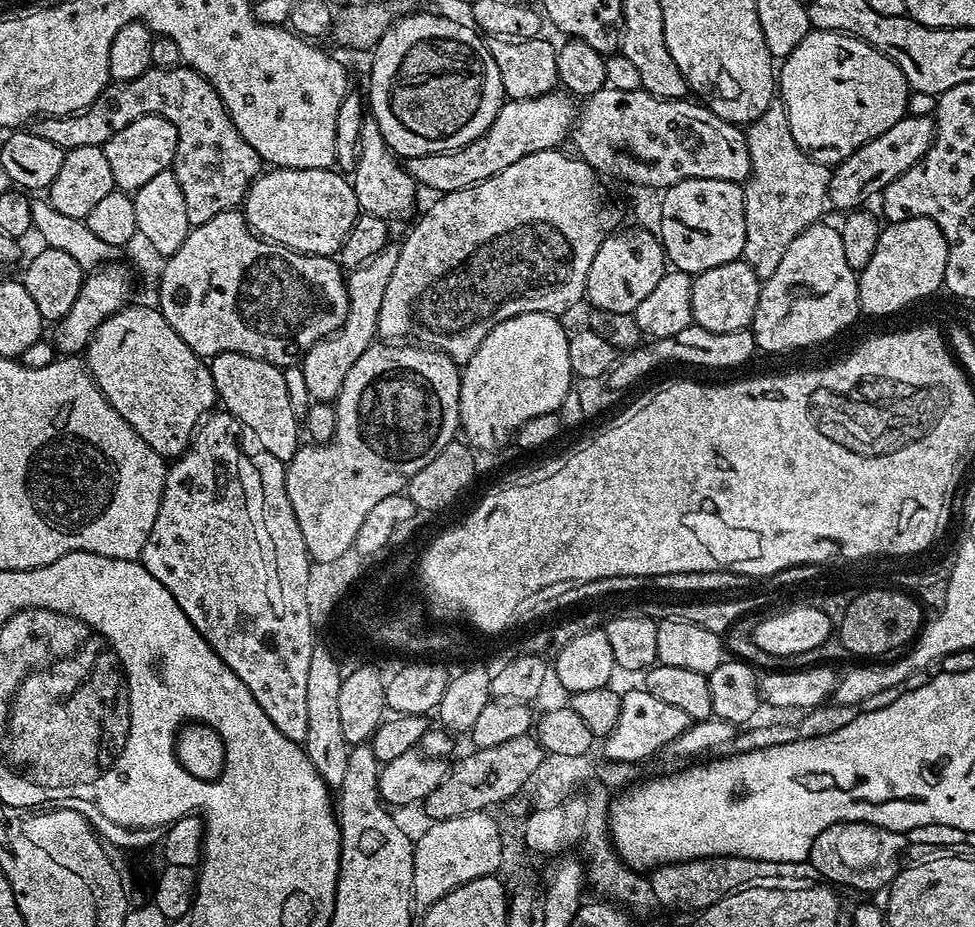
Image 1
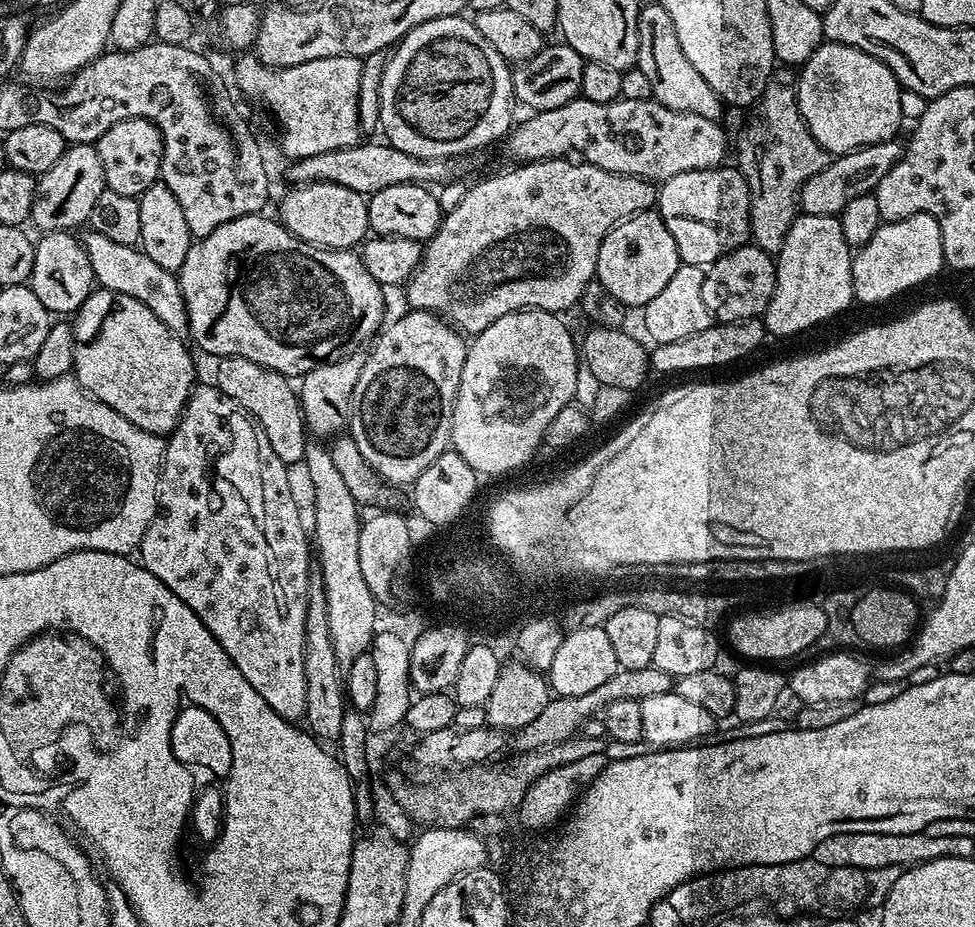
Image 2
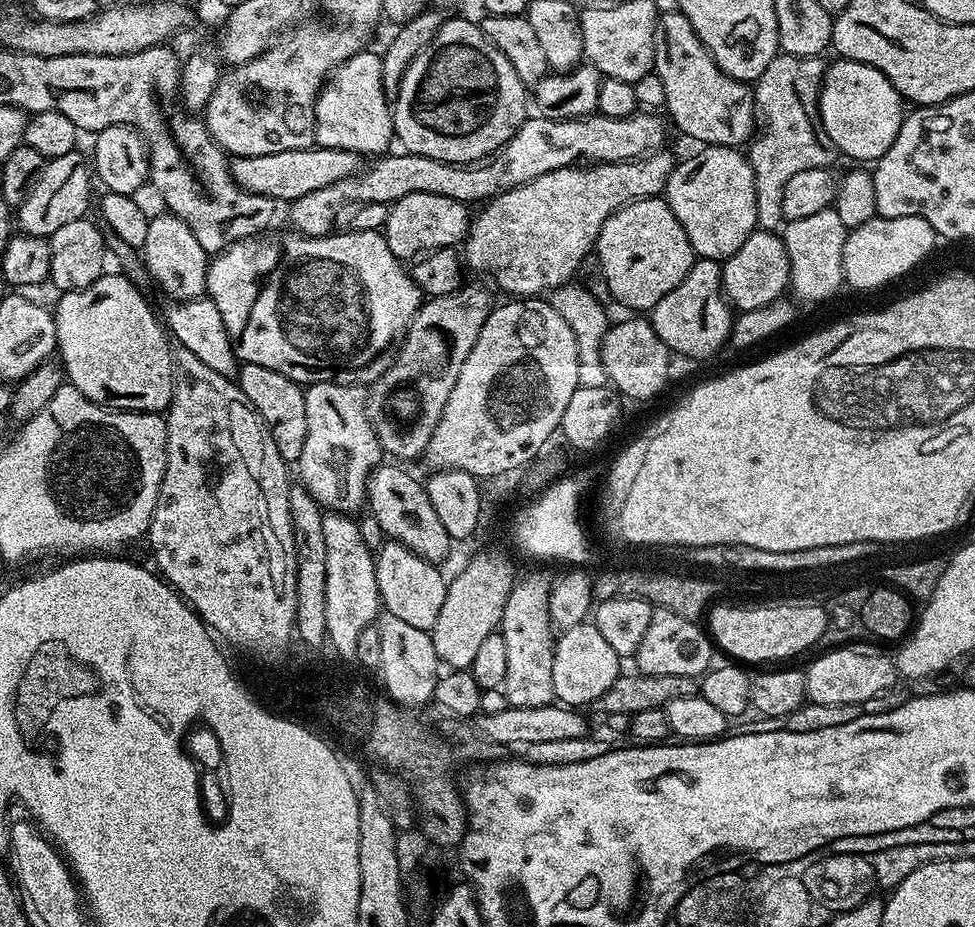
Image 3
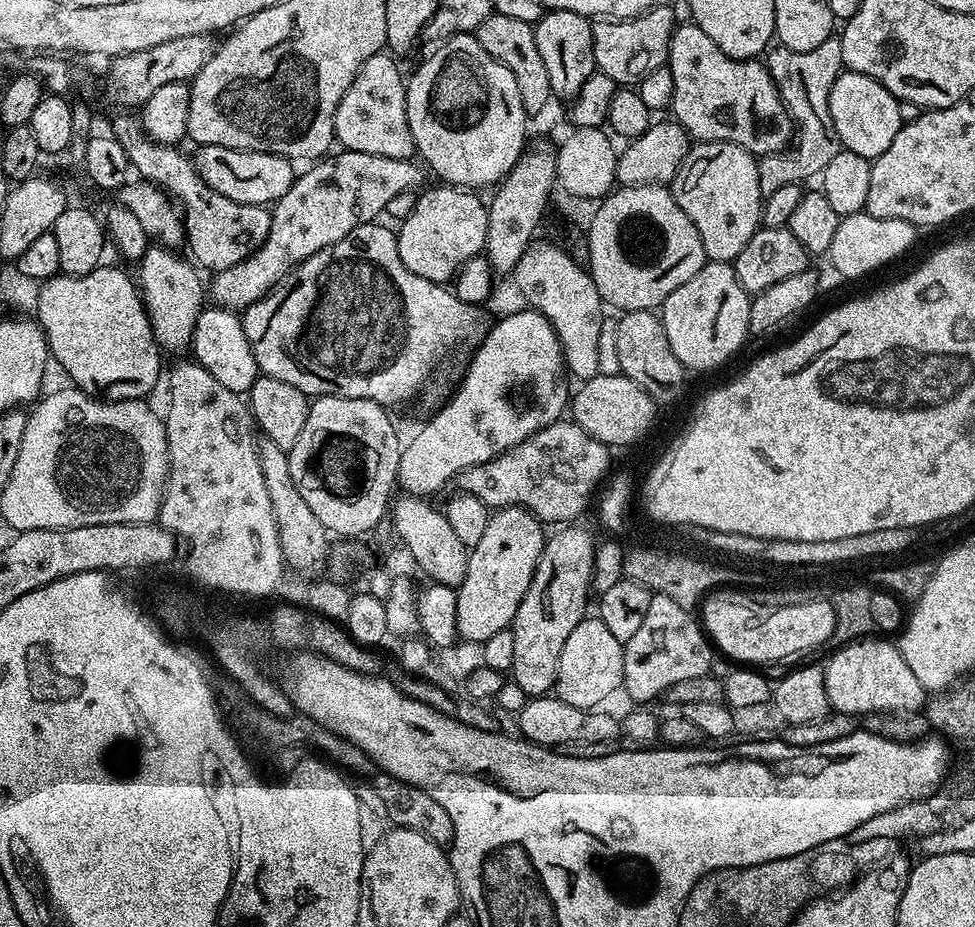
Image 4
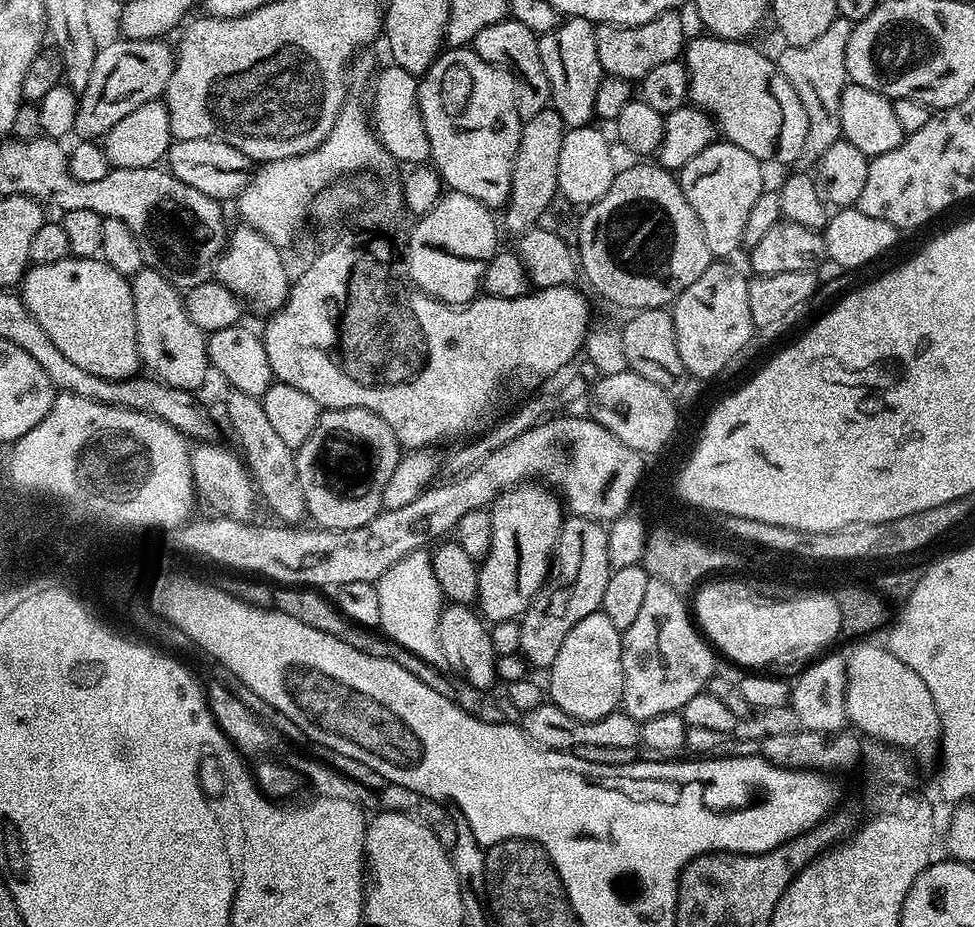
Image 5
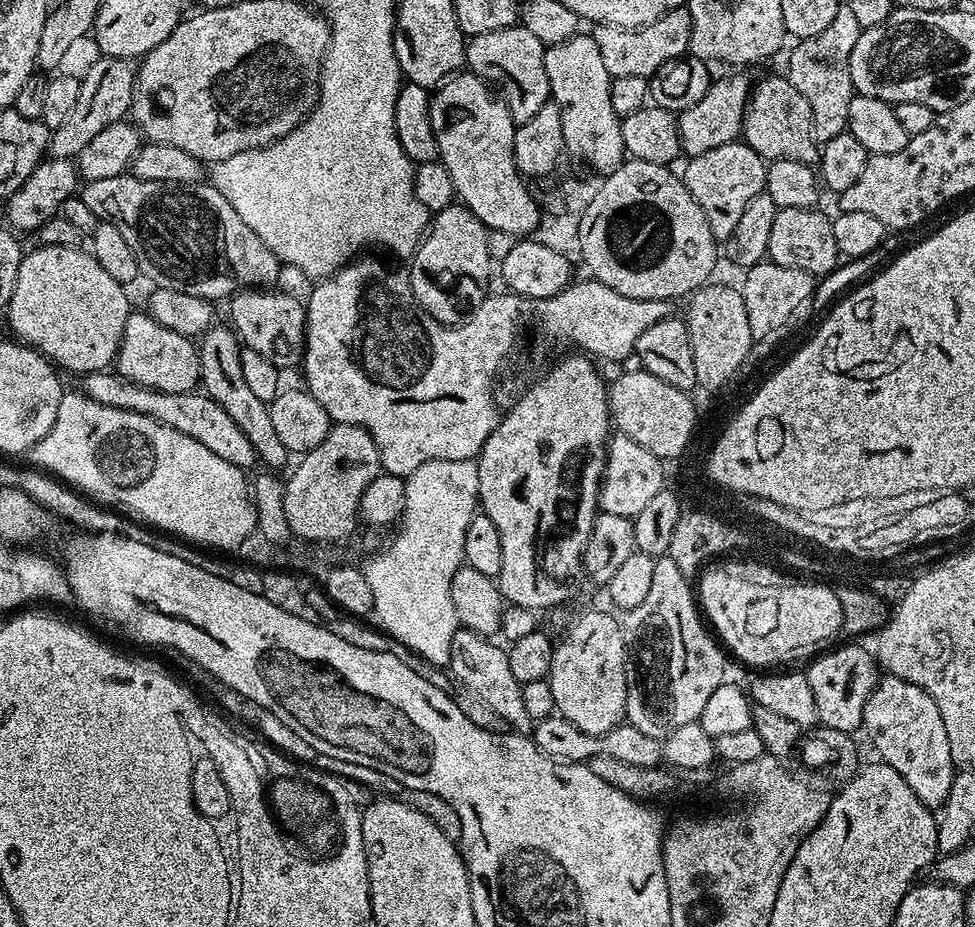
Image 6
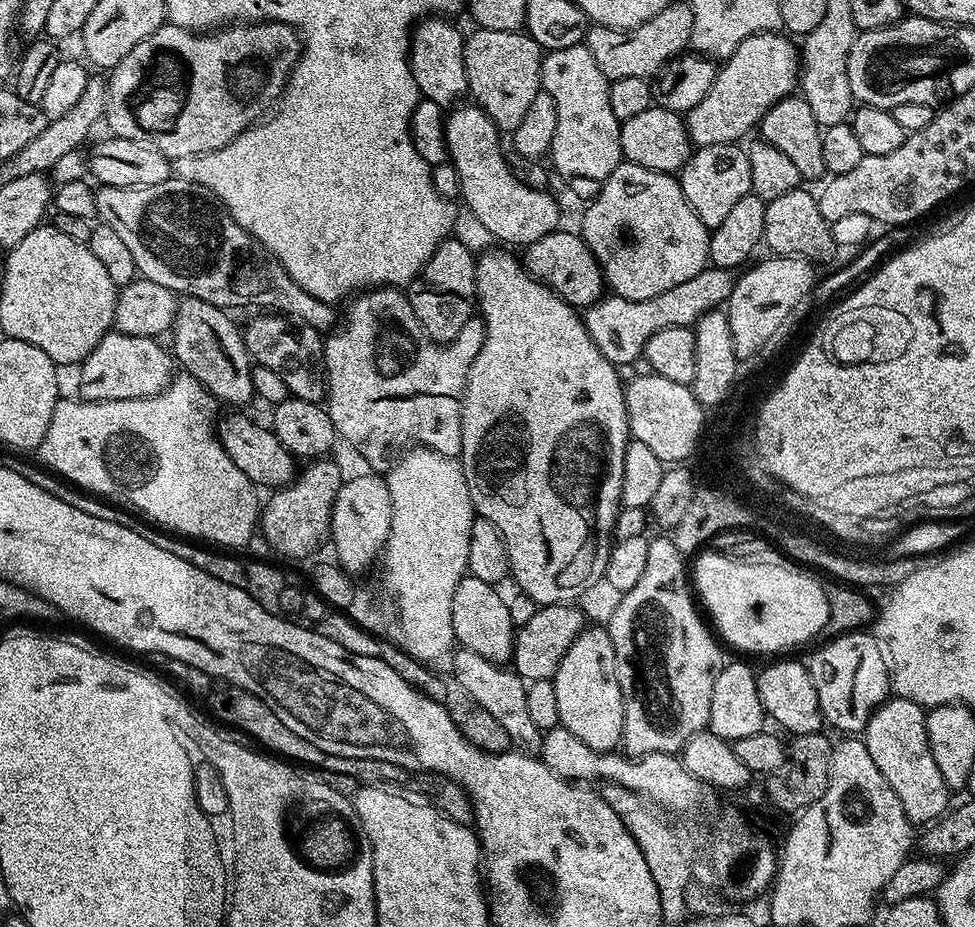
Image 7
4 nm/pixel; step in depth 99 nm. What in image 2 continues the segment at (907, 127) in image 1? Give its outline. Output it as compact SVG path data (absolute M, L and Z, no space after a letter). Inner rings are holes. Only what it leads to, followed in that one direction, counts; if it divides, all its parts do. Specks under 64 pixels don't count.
M893 138L865 148L856 148L852 152L845 152L829 159L826 170L818 170L818 174L814 174L814 178L810 178L802 186L799 211L805 216L839 216L850 198L867 192L875 193L878 182L882 182L882 178L886 178L886 174L900 161L902 144L898 141L899 139Z

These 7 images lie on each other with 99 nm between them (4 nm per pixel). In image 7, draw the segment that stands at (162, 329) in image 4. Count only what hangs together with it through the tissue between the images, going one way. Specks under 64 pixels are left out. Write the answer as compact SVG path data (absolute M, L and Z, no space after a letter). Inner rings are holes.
M111 331L104 335L102 342L90 350L90 354L85 360L80 361L78 371L80 371L80 392L81 400L141 400L157 396L165 391L174 379L172 364L174 368L174 357L167 347L160 345L159 339L150 336L131 336L118 331Z

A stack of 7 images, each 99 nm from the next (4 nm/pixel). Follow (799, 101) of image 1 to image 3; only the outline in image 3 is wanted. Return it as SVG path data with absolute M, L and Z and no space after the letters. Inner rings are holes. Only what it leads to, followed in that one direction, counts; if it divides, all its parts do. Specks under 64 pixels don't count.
M843 58L833 59L833 64L829 63L824 70L824 80L820 83L820 121L826 130L826 134L830 138L830 142L836 147L837 153L849 156L850 159L856 160L852 162L875 162L882 158L882 154L886 154L886 150L890 150L890 142L894 142L894 138L898 138L898 130L902 126L906 115L906 104L902 99L900 91L893 86L890 78L886 78L886 74L882 74L874 66L866 66L862 62L854 62L853 60L845 60Z

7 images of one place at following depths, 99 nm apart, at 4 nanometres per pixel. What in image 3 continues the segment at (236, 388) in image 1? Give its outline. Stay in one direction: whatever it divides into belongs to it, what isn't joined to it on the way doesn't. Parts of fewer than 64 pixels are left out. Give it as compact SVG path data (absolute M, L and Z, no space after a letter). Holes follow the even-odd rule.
M241 363L238 368L238 383L242 394L252 403L253 410L264 419L274 442L280 451L280 457L286 462L299 461L302 446L306 442L306 398L304 388L290 378L270 370L266 366L254 366Z

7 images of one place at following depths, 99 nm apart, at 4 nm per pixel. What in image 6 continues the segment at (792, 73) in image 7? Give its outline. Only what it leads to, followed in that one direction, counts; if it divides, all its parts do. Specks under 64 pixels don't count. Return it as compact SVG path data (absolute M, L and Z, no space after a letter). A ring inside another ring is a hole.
M724 76L713 79L712 84L702 94L702 99L694 102L685 112L679 113L676 125L680 135L680 150L685 157L701 156L706 150L718 150L718 146L737 143L741 139L744 130L744 113L750 99L750 83L744 76Z

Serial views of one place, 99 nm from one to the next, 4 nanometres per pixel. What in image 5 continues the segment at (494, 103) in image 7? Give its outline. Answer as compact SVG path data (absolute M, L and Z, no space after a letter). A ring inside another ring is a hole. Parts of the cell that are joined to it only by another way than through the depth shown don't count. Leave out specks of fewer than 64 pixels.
M509 18L494 26L486 26L486 30L482 30L472 39L470 47L486 62L511 74L514 82L516 109L521 121L534 118L534 114L549 107L550 86L546 78L546 70L542 70L542 58L538 54L537 33L526 30L526 26L522 26L522 22Z

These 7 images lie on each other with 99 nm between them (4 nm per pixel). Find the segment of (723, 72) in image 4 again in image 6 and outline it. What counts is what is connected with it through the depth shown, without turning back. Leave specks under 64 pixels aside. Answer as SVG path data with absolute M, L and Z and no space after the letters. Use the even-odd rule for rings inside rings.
M783 75L768 76L757 88L755 85L751 89L742 140L768 162L786 160L815 165L818 160L818 141L812 134L810 105Z

